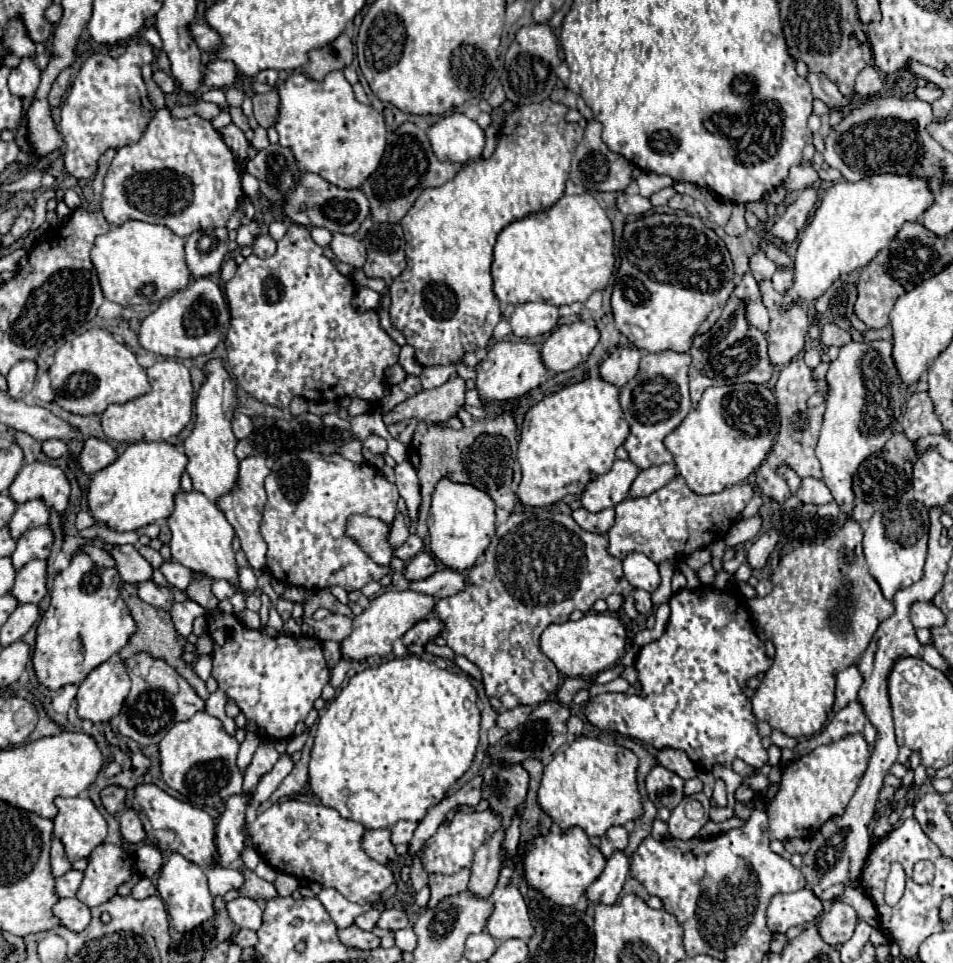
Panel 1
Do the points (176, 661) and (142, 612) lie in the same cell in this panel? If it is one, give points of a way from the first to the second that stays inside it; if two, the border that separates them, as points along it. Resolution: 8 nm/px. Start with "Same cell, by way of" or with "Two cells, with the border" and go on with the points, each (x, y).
Same cell, by way of (150, 641)

